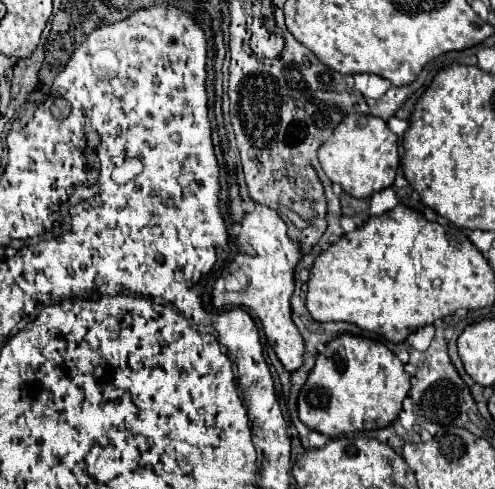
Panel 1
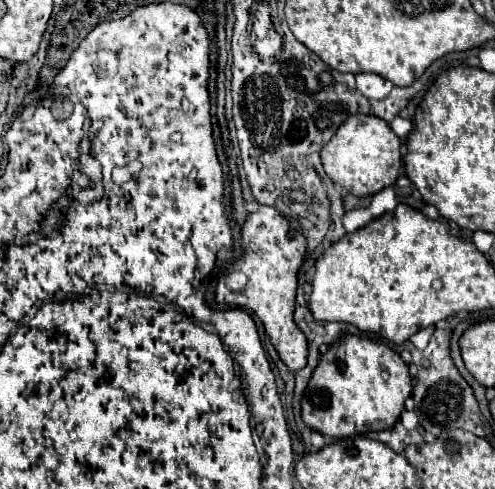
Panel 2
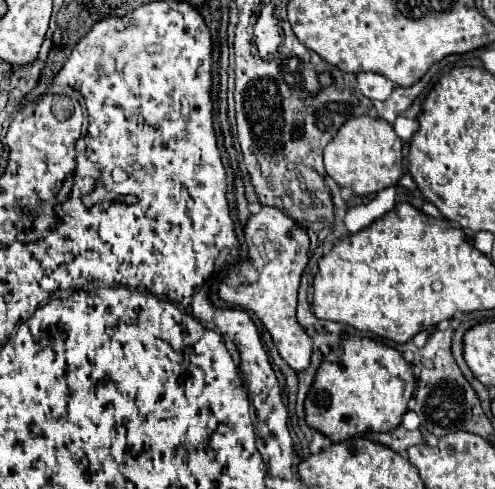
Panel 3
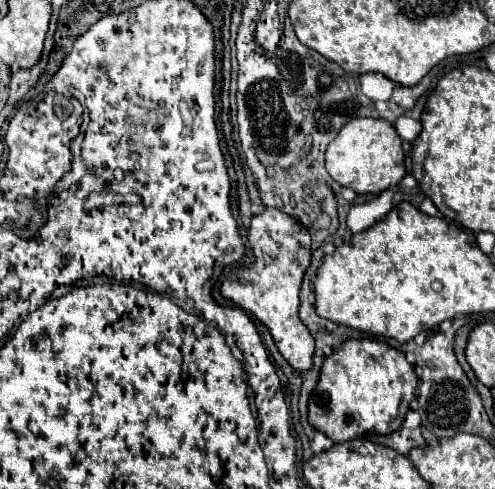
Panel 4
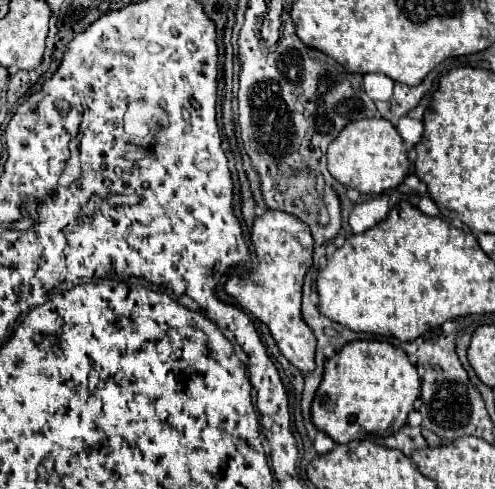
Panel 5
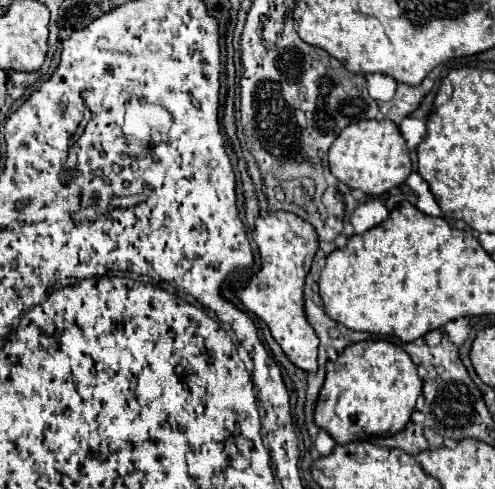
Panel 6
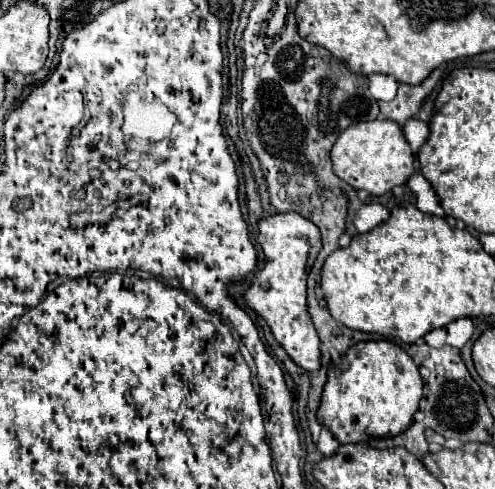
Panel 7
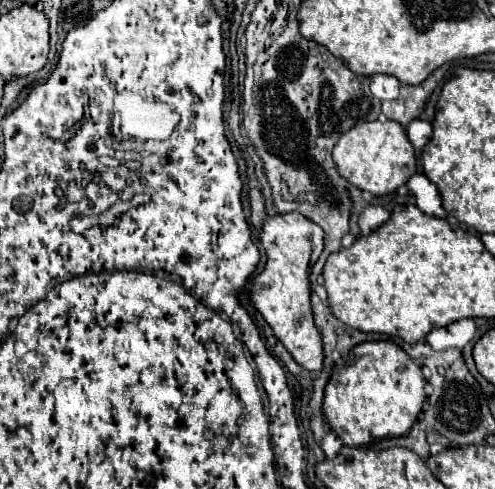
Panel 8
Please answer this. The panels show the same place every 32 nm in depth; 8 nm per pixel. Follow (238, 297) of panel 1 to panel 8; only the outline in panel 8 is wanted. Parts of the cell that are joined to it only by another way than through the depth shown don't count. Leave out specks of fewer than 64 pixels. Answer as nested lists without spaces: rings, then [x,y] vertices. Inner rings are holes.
[[[288,212],[264,222],[260,242],[266,248],[268,262],[264,272],[254,278],[254,288],[250,292],[252,304],[272,326],[276,338],[288,348],[292,358],[306,370],[320,372],[324,368],[324,342],[314,324],[310,304],[310,256],[312,252],[324,250],[324,230],[306,216]]]

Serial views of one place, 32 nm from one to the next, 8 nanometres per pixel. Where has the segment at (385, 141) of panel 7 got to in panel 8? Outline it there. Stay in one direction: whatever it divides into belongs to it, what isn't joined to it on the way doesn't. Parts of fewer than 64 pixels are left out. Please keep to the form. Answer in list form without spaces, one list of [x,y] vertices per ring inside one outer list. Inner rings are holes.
[[[376,120],[376,122],[362,122],[350,128],[338,144],[334,146],[334,162],[338,166],[338,172],[356,188],[368,190],[376,196],[386,196],[396,192],[398,186],[406,184],[416,172],[416,152],[406,136],[406,130],[402,124],[396,124],[394,120]]]

